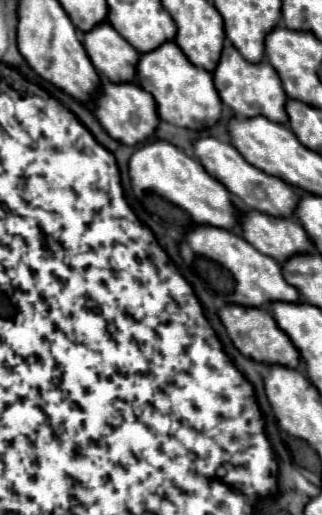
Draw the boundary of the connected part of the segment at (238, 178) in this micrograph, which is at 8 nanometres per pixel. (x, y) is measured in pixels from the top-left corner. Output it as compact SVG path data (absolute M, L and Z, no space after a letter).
M201 137L201 139L193 141L193 153L195 153L195 159L201 161L205 171L211 177L215 177L231 195L239 197L249 209L257 209L257 211L273 215L273 217L291 217L293 215L299 195L285 181L281 181L273 175L267 175L265 171L247 163L231 143L223 143L215 137Z

